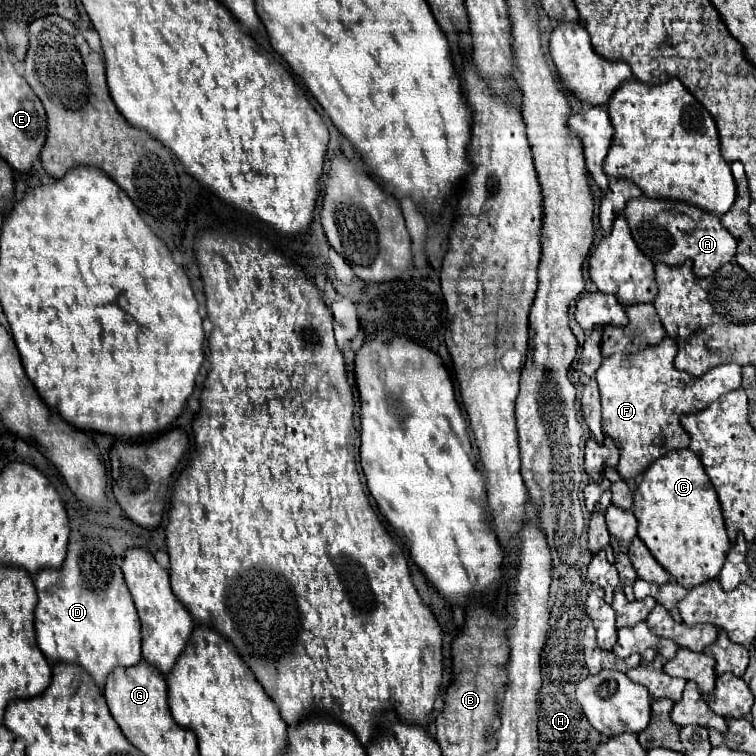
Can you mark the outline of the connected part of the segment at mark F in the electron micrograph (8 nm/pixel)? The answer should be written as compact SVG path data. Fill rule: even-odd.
M665 337L661 343L639 353L613 353L603 359L595 373L603 405L603 431L619 443L621 459L617 471L623 479L641 475L651 461L673 449L689 447L689 435L683 431L679 417L689 411L701 411L721 395L741 387L741 365L737 363L723 363L703 377L691 377L689 373L675 369L675 355L675 341ZM655 435L663 435L665 445L655 447Z

